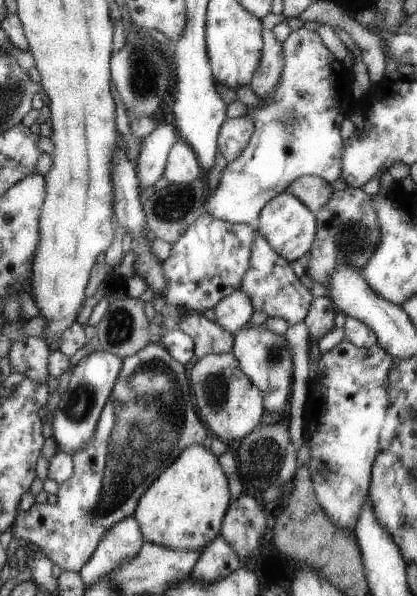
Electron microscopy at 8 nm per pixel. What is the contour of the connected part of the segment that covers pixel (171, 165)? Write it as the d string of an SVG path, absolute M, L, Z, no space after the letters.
M176 140L170 150L164 175L169 183L183 184L200 175L199 162L192 148L184 140Z

